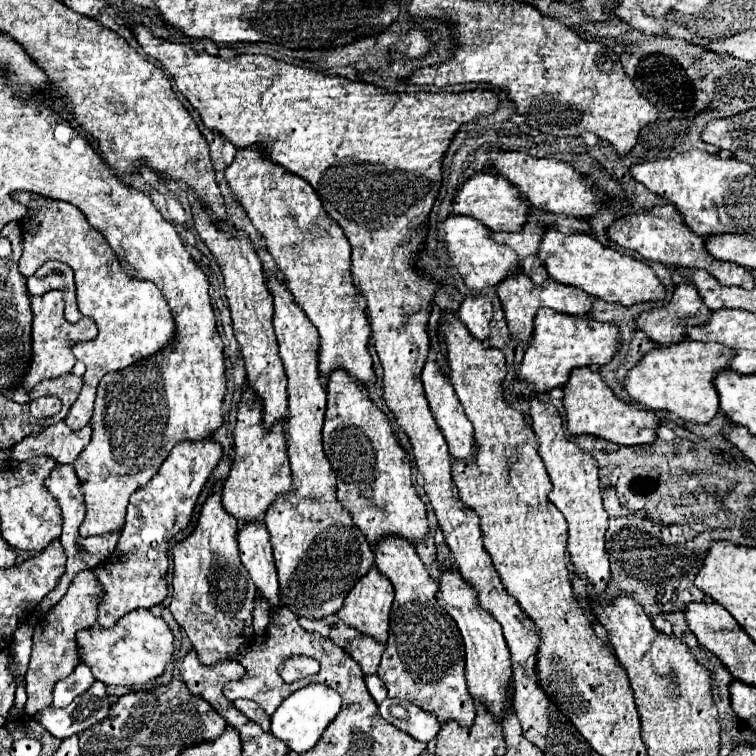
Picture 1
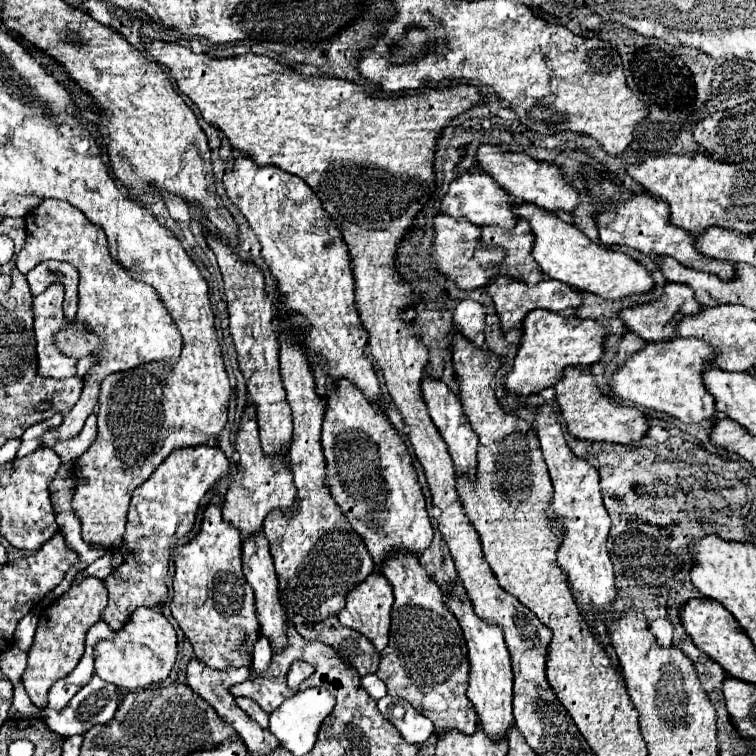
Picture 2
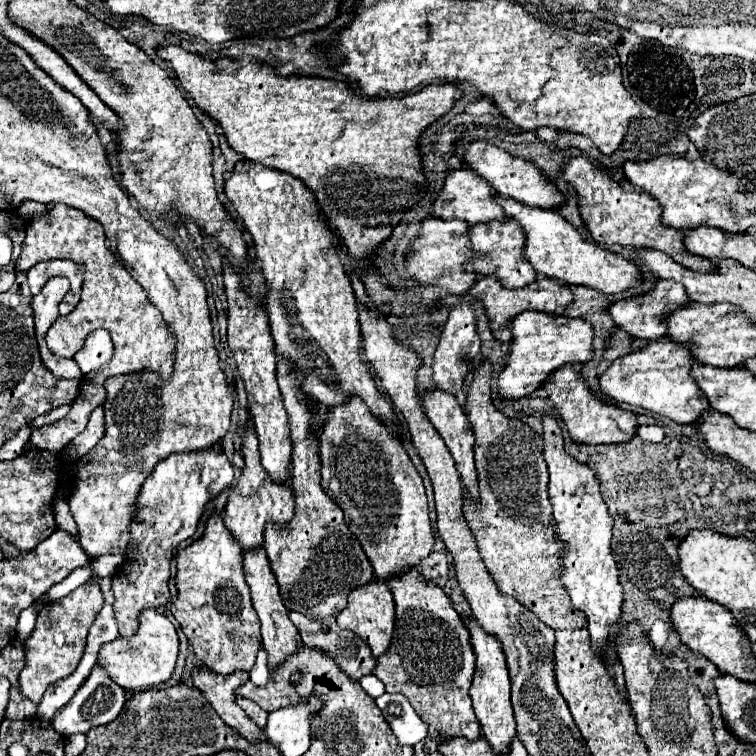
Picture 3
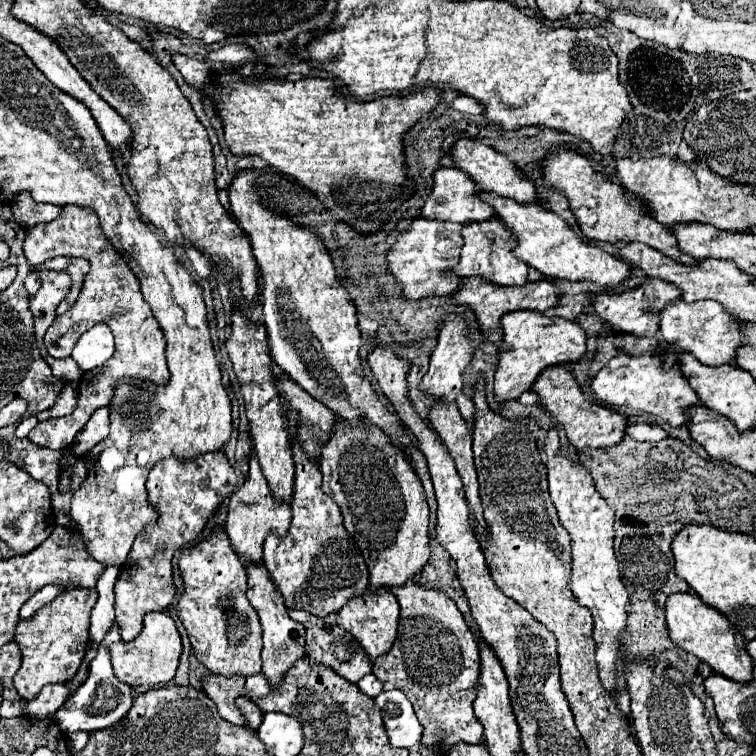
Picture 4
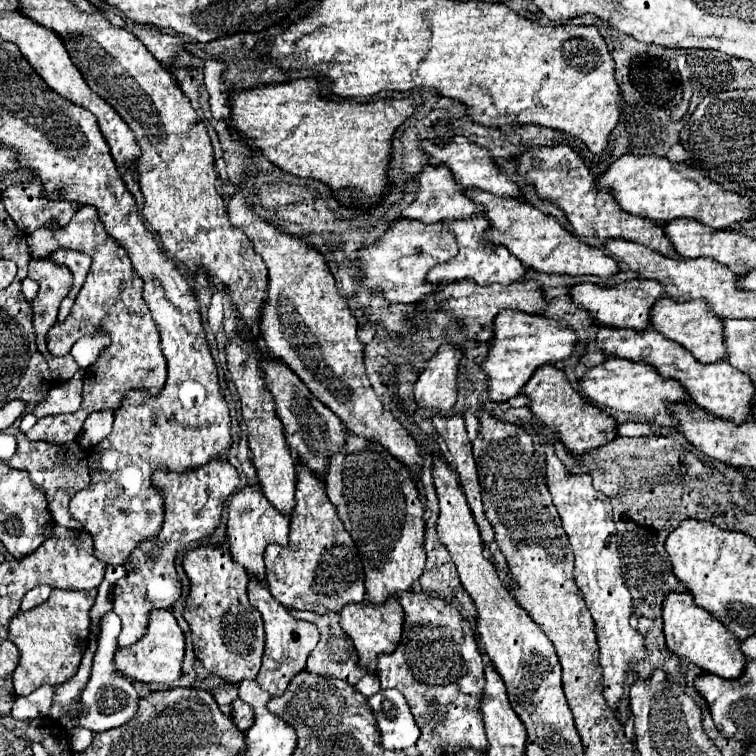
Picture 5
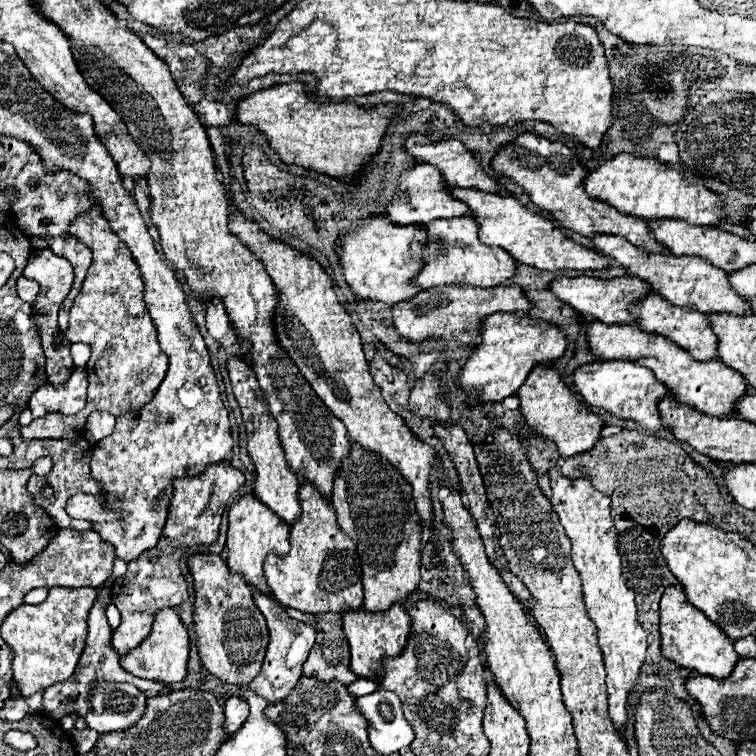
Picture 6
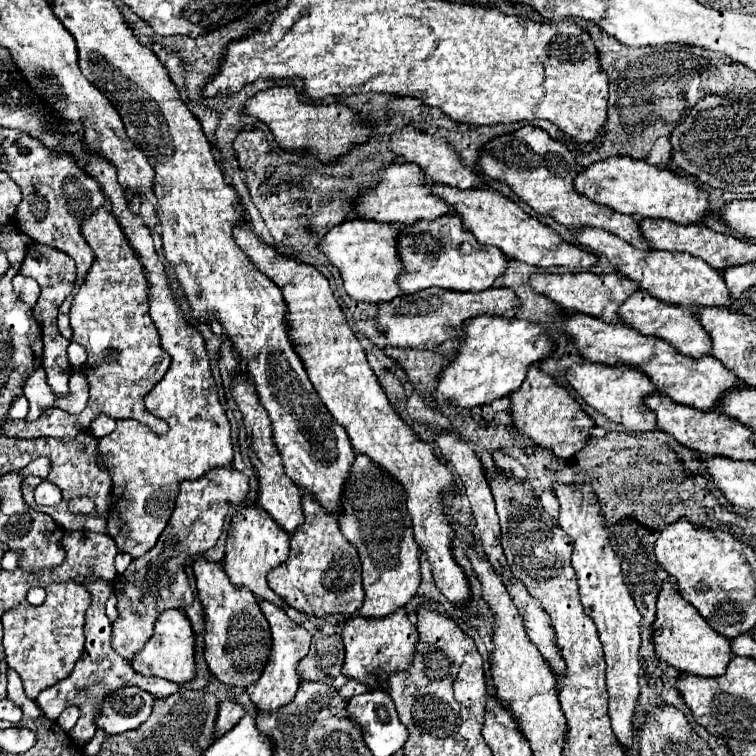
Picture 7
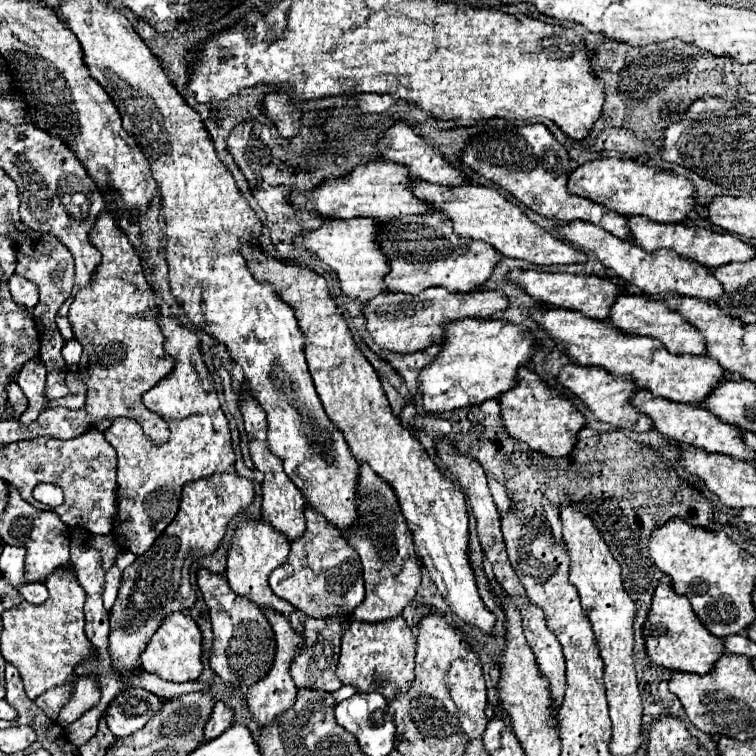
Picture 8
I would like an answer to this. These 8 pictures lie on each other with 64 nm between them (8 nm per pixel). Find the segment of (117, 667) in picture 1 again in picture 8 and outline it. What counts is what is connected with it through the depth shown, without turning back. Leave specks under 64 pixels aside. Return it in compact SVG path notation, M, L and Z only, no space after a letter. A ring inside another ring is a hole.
M180 612L166 616L162 626L156 630L150 644L142 652L140 664L146 672L156 674L168 682L198 680L204 666L202 666L202 632L196 626L196 622L188 614L180 614Z

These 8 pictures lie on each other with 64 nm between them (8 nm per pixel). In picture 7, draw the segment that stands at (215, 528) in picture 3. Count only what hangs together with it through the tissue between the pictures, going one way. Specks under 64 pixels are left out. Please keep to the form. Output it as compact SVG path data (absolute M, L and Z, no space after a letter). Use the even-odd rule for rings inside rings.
M204 558L194 562L194 576L200 602L204 606L206 616L206 662L210 672L228 686L248 688L252 682L260 678L268 664L268 656L272 650L270 626L260 612L260 606L252 592L244 588L236 588L230 584L226 572L218 564L210 564Z

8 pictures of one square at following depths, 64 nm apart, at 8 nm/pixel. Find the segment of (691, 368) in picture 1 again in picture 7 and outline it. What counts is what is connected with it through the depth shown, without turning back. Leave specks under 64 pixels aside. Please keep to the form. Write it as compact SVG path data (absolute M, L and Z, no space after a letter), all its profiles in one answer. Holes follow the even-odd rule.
M580 362L566 370L568 384L584 398L584 402L606 416L612 422L622 424L626 430L632 432L650 432L656 430L656 416L648 408L642 406L642 398L646 394L652 394L654 388L648 378L644 378L642 372L632 370L628 366L616 366L610 368L606 364L592 364L592 362Z

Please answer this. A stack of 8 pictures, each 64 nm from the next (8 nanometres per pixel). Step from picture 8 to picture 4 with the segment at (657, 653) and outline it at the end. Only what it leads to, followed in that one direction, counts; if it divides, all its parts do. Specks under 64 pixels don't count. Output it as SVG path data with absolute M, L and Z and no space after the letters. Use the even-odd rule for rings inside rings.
M678 592L666 600L666 626L670 640L688 654L694 654L698 660L706 662L716 674L722 674L730 680L748 682L752 674L752 658L748 656L744 644L746 640L738 634L734 626L730 626L724 614L714 612L714 608L700 602L700 598L692 592Z

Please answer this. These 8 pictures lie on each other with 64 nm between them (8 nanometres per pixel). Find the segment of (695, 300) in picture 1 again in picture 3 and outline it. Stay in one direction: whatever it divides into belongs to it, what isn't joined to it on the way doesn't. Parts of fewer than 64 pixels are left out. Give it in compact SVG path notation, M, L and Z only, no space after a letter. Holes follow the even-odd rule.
M658 280L656 286L640 296L632 296L626 300L616 300L612 302L604 312L610 314L612 322L622 328L624 332L628 332L632 338L640 338L640 340L656 340L660 336L664 336L666 328L664 328L664 316L668 316L668 312L672 312L672 308L678 308L680 304L686 304L686 292L684 286L674 282L674 280Z

